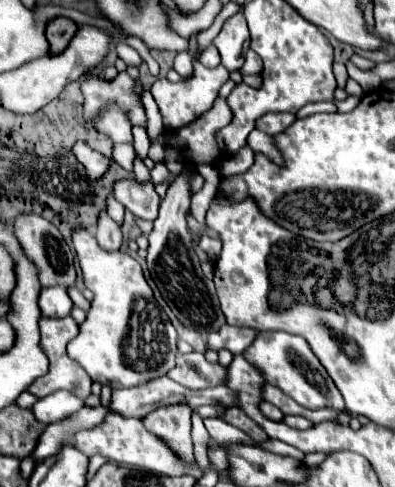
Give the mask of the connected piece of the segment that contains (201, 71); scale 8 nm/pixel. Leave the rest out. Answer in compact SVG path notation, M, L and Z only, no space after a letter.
M193 33L189 38L188 52L193 58L194 72L193 77L189 81L177 81L177 83L171 83L169 79L157 79L151 87L151 93L159 105L159 111L163 115L163 123L165 127L171 127L171 129L179 129L187 123L191 123L193 119L197 119L199 115L203 115L207 109L211 109L217 93L219 93L219 87L229 79L229 71L219 65L215 68L207 68L201 65L199 59L196 59L198 52L197 33Z

